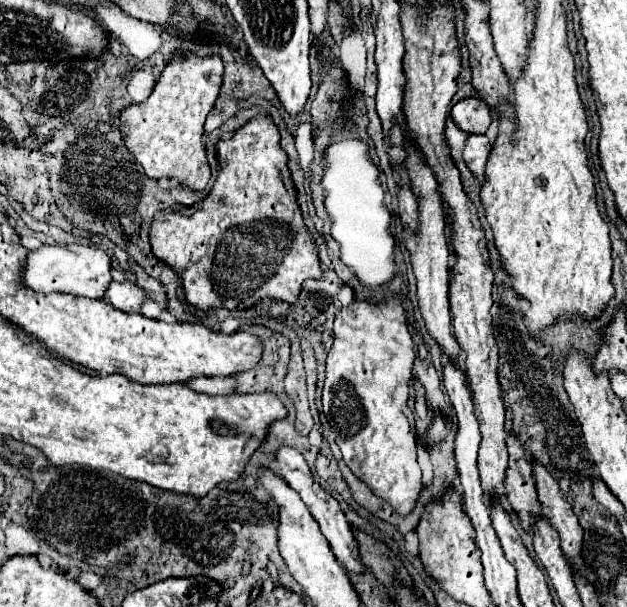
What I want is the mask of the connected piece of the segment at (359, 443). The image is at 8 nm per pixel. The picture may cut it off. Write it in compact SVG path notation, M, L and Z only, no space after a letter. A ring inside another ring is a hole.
M392 295L386 303L380 305L372 305L368 301L354 301L350 307L342 307L336 315L334 345L326 359L326 381L322 391L324 415L330 427L334 429L336 443L342 451L342 459L350 467L350 471L360 481L364 481L370 487L370 491L374 491L382 501L390 503L390 507L402 517L414 509L422 491L422 473L416 461L414 417L406 405L414 359L416 355L412 349L412 337L406 327L404 309L400 301Z

